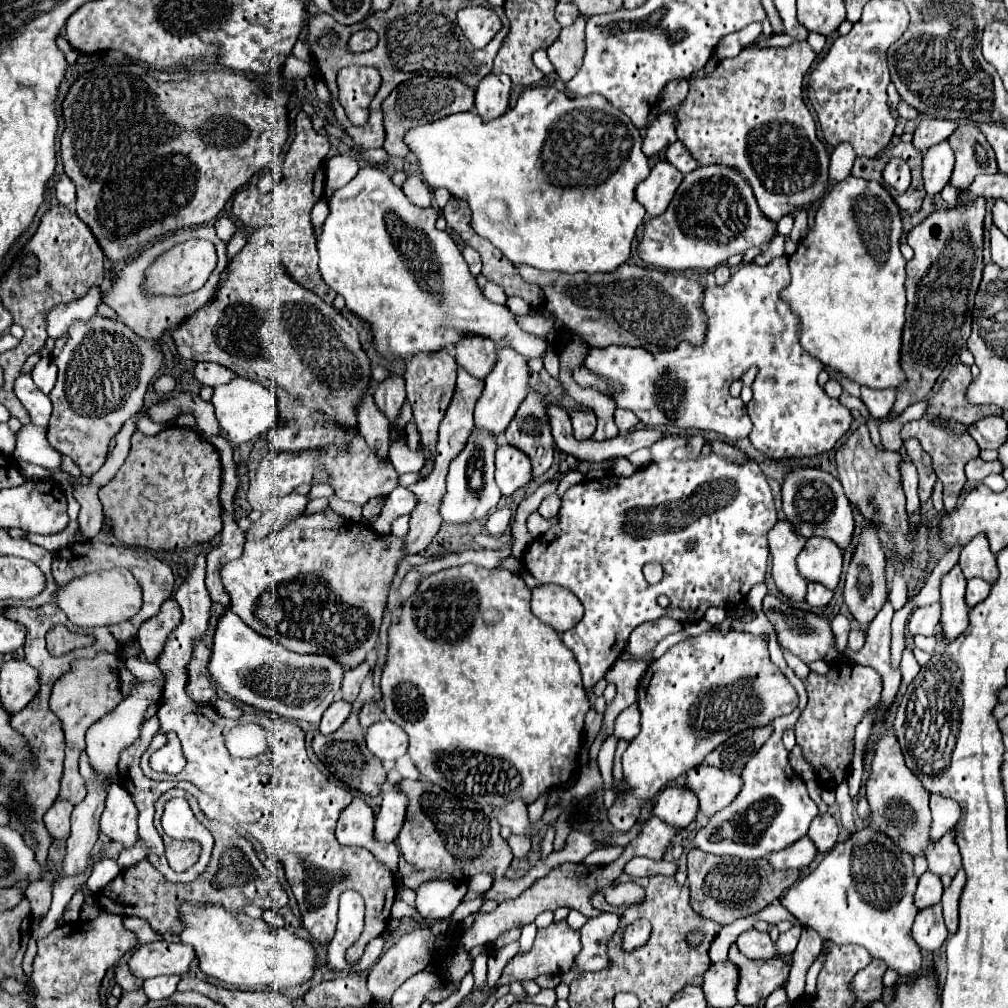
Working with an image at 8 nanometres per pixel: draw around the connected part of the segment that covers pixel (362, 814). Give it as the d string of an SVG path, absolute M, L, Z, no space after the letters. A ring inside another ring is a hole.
M354 799L338 819L336 837L342 845L356 845L368 849L374 857L384 861L392 873L398 869L398 851L394 843L382 843L374 837L374 811L362 799Z

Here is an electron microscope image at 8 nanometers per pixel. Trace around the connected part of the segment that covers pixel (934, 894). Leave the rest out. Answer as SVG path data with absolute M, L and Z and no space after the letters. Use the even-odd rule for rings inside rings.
M926 871L920 881L918 881L918 889L916 889L916 907L918 909L926 909L926 907L932 907L936 903L940 903L940 897L942 897L942 881L938 875Z

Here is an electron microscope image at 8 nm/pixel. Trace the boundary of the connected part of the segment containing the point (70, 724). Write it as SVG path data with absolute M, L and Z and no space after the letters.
M98 653L94 659L82 659L76 661L70 673L64 673L52 689L50 697L50 709L58 715L62 721L62 729L66 735L66 761L64 761L64 775L62 775L62 787L60 787L60 799L68 799L72 805L78 805L84 799L84 779L78 773L78 757L84 751L84 735L94 721L104 717L104 713L110 713L128 693L132 691L132 685L136 685L136 677L130 673L130 669L116 657L114 653Z

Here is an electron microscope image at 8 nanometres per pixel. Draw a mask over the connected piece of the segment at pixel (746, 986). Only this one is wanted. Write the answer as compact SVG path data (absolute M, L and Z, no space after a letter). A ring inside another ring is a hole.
M736 945L730 947L728 961L738 967L738 987L736 999L744 1007L756 1007L758 1001L766 999L772 989L778 989L786 983L790 967L784 961L768 959L768 961L748 961Z

